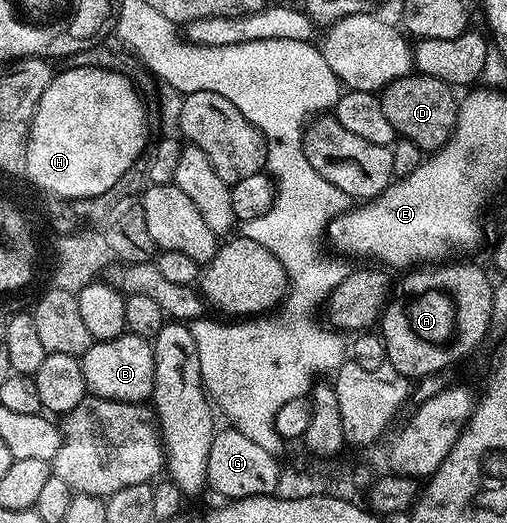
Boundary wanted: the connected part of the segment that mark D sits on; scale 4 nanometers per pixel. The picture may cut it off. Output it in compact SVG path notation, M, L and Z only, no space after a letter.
M412 72L386 86L381 92L379 103L381 108L385 108L385 116L389 124L393 124L399 138L417 144L421 151L434 152L446 146L451 133L455 131L460 103L455 94L456 91L448 82L442 82L428 74Z

